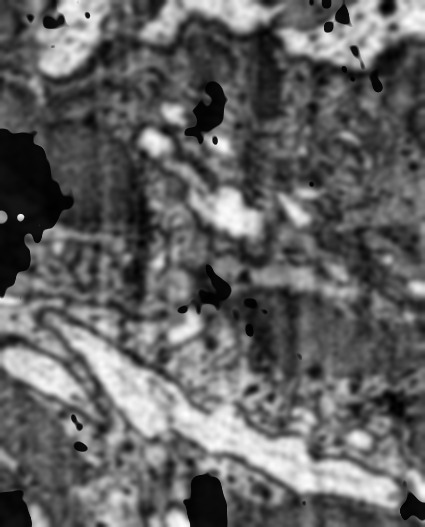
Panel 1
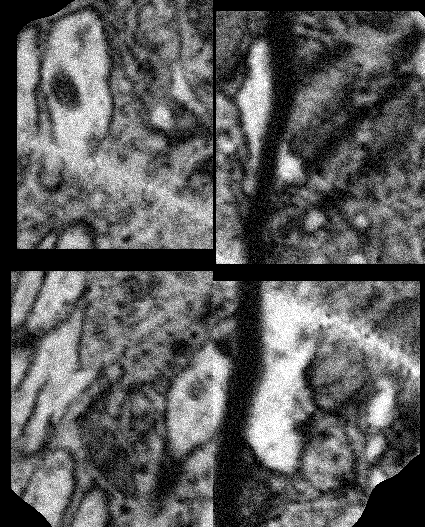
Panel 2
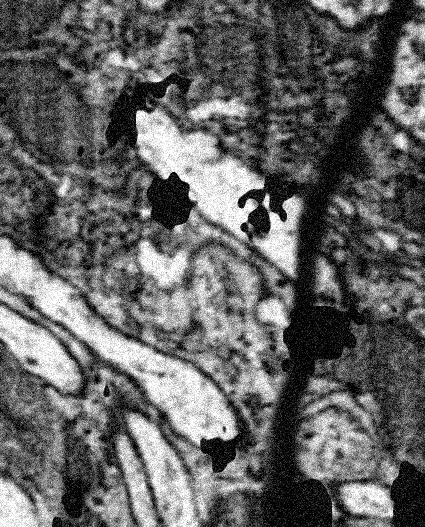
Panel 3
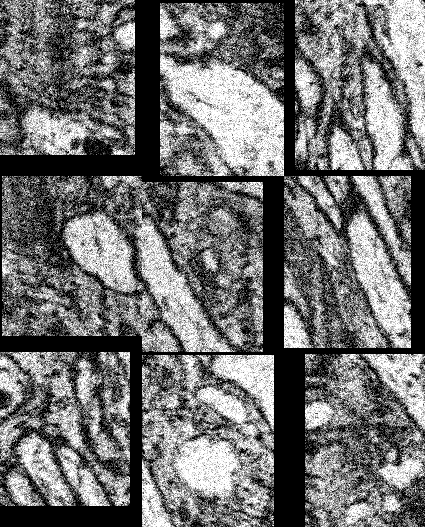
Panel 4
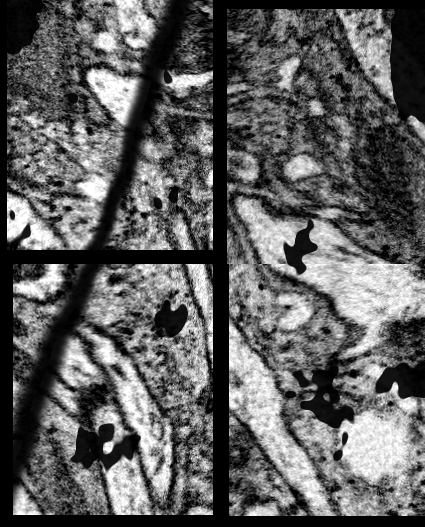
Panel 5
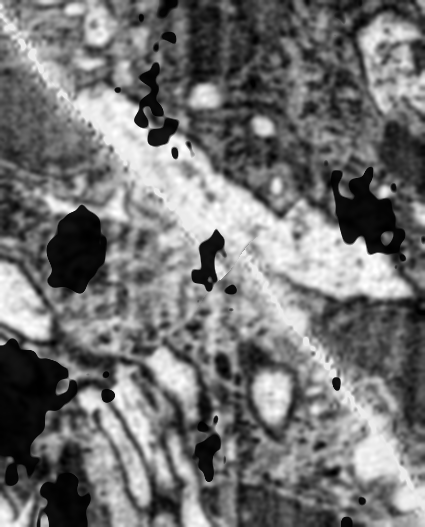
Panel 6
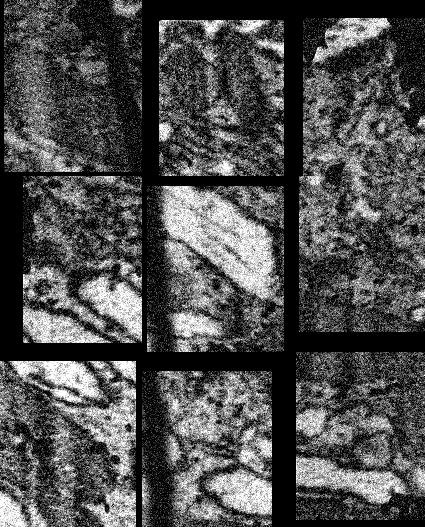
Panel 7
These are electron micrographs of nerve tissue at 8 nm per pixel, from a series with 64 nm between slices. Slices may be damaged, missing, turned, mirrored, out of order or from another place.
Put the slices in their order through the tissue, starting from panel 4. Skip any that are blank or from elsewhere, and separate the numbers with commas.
4, 5, 2, 6, 3, 7, 1

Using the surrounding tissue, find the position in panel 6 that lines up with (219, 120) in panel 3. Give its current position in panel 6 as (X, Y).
(188, 119)

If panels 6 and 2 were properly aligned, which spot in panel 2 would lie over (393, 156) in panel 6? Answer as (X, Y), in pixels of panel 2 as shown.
(394, 325)

